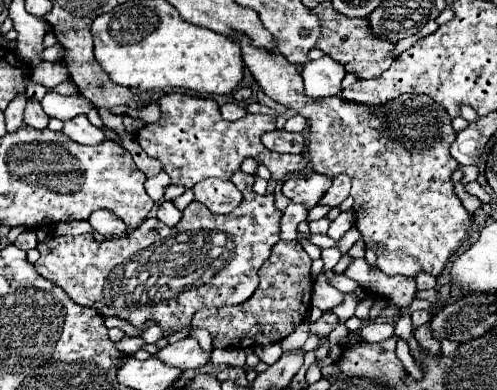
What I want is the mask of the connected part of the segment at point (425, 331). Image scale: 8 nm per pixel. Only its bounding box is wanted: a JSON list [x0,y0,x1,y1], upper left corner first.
[414,322,441,357]

